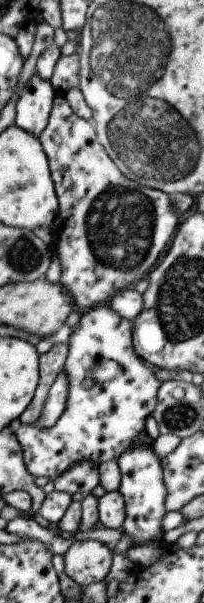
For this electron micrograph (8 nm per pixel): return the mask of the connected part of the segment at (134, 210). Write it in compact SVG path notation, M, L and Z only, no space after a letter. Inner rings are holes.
M62 93L54 100L54 108L44 130L38 137L48 156L50 174L60 205L60 215L52 228L57 244L54 255L60 257L63 264L60 283L69 288L76 308L83 304L96 304L98 300L122 291L128 284L145 278L149 272L148 268L154 265L160 252L168 246L174 230L179 225L178 218L171 207L171 196L136 184L116 168L106 149L99 143L92 122L78 118Z

